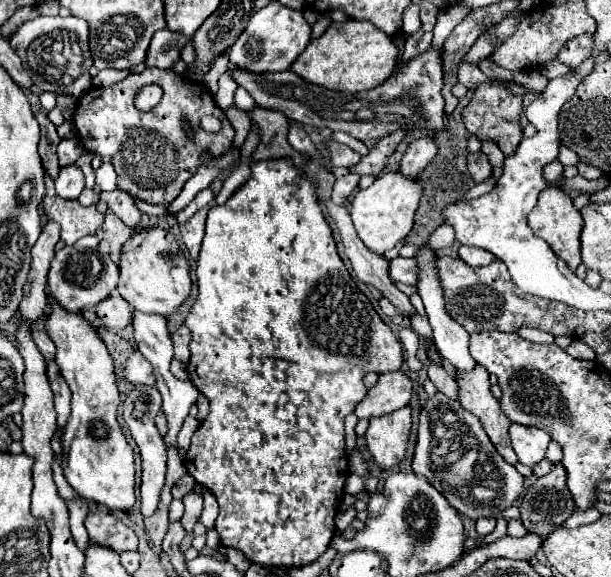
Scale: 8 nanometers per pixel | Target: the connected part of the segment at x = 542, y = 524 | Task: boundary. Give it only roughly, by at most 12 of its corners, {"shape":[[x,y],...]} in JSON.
{"shape":[[556,464],[526,490],[524,526],[542,540],[574,510],[566,470]]}

